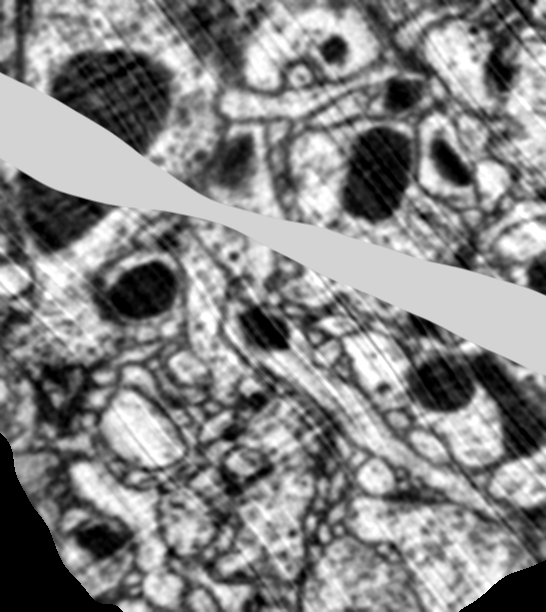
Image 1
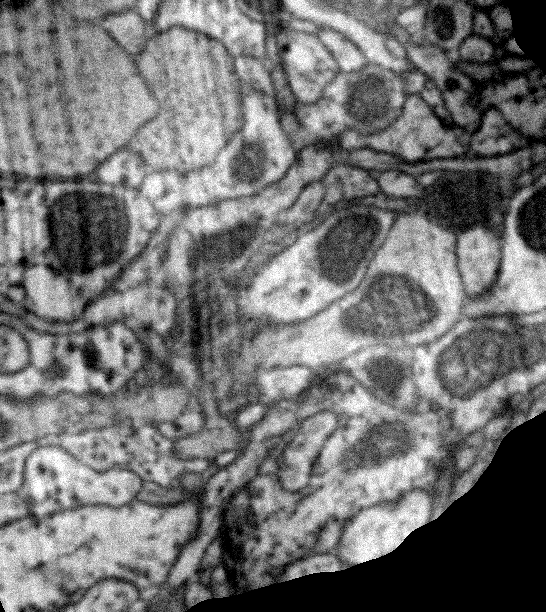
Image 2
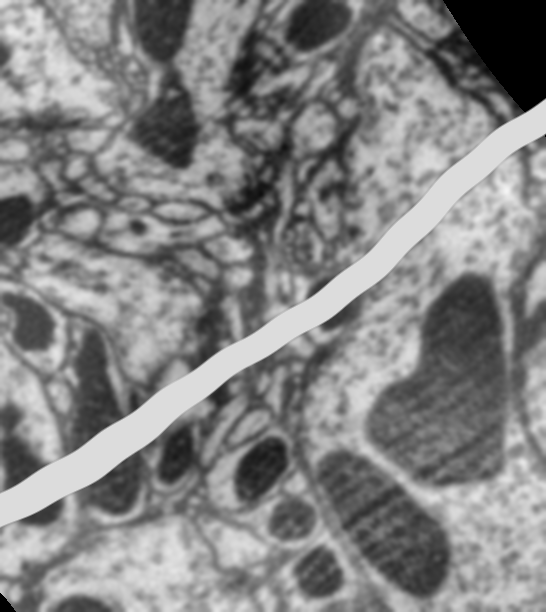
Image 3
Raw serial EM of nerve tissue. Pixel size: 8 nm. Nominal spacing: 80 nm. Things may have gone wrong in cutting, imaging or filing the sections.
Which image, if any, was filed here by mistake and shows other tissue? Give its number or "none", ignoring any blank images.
2

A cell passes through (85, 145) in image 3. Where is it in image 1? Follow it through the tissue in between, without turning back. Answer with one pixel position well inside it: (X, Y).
(376, 475)

